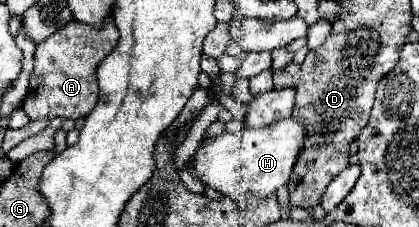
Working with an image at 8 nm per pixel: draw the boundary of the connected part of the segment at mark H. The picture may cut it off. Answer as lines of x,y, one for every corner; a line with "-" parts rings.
289,116
257,130
245,128
233,134
223,132
217,138
203,140
199,150
189,160
189,166
203,184
219,190
225,196
243,200
243,196
253,192
259,198
267,198
289,182
289,174
303,150
303,142
305,126
295,116

